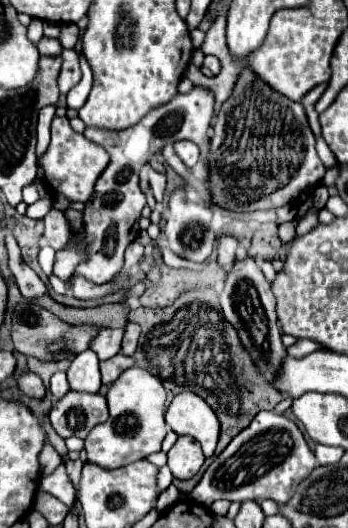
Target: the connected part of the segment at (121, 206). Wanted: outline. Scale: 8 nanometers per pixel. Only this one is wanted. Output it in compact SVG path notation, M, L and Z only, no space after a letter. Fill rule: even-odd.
M194 88L192 92L184 96L176 96L176 100L170 100L168 104L162 104L154 110L150 110L144 120L140 120L136 126L120 132L108 132L100 128L86 128L84 136L92 140L94 144L102 144L106 152L110 154L110 164L96 182L94 196L84 208L84 230L86 240L92 248L90 258L76 266L76 274L84 276L86 280L94 284L104 284L112 280L124 266L124 250L130 242L136 240L140 226L140 212L146 206L146 196L138 188L138 172L140 168L150 162L154 154L158 154L166 144L174 144L178 140L192 140L202 150L204 156L208 152L208 128L212 120L212 108L214 108L214 96L206 92L204 88Z

